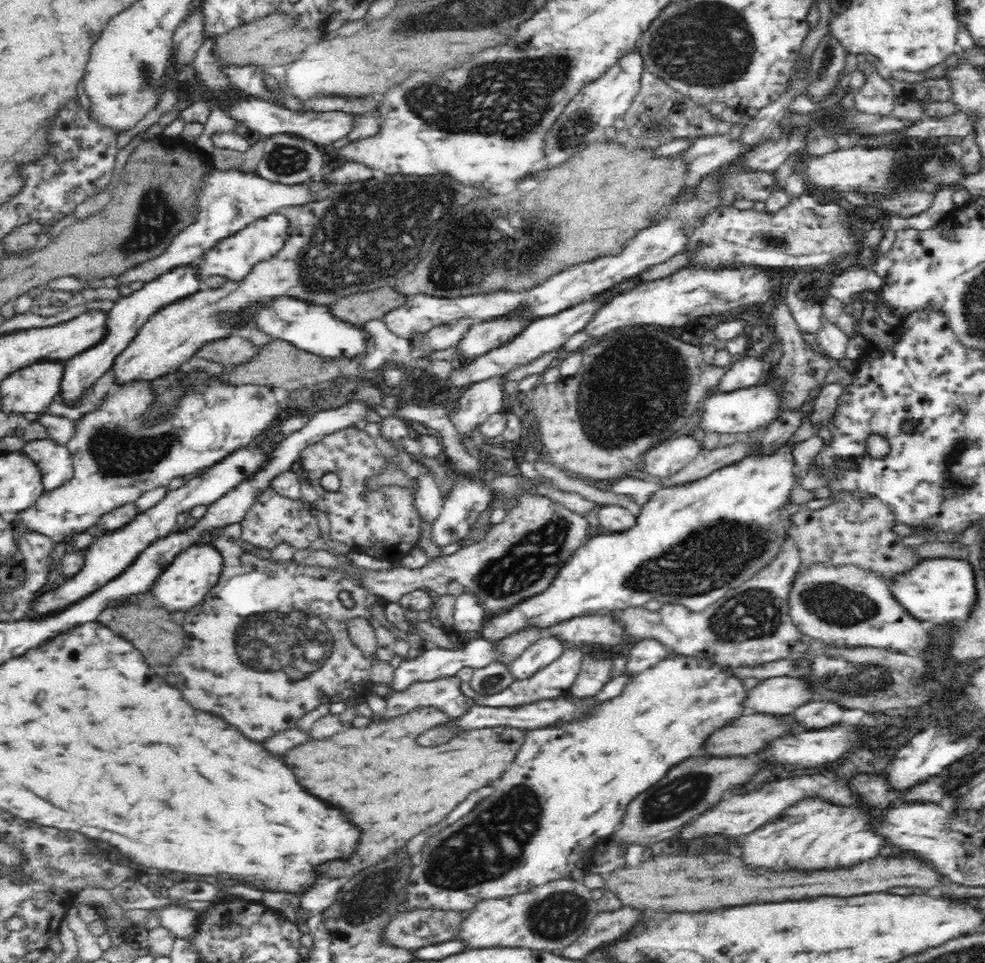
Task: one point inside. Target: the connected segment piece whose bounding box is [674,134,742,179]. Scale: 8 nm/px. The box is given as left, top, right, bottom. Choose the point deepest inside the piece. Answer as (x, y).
(707, 153)

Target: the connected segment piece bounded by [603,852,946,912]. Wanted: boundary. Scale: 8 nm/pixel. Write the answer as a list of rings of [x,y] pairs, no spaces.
[[[714,852],[714,854],[704,854],[704,856],[656,856],[656,858],[648,860],[648,862],[640,862],[640,866],[636,866],[636,868],[628,868],[628,866],[626,866],[626,868],[620,868],[620,866],[618,866],[616,870],[608,872],[603,876],[605,879],[604,889],[614,893],[616,897],[620,898],[620,902],[622,902],[624,906],[632,906],[632,908],[640,908],[640,910],[654,910],[654,912],[658,912],[658,910],[660,910],[660,912],[680,912],[680,910],[684,910],[684,912],[700,912],[700,910],[712,910],[712,908],[720,908],[720,906],[740,906],[740,904],[748,904],[748,902],[782,902],[782,900],[792,900],[792,898],[800,900],[800,898],[814,898],[814,896],[824,896],[824,894],[832,894],[832,896],[852,896],[852,894],[886,892],[888,888],[894,888],[894,886],[934,888],[938,882],[946,879],[935,869],[930,868],[929,865],[921,863],[918,859],[910,857],[904,858],[901,852],[896,852],[895,856],[896,858],[882,858],[882,856],[878,856],[878,858],[870,858],[870,860],[861,862],[859,865],[854,866],[854,868],[848,868],[848,870],[824,870],[824,872],[786,871],[782,872],[782,874],[774,874],[774,872],[768,872],[768,870],[748,870],[740,858],[734,858],[734,856],[730,856],[730,854],[718,854],[718,852]]]

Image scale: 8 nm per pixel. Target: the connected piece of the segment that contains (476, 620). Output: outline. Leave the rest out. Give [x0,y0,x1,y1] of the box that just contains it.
[453,591,490,632]

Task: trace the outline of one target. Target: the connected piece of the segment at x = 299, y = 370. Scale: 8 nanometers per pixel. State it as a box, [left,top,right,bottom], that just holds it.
[210,339,360,391]

